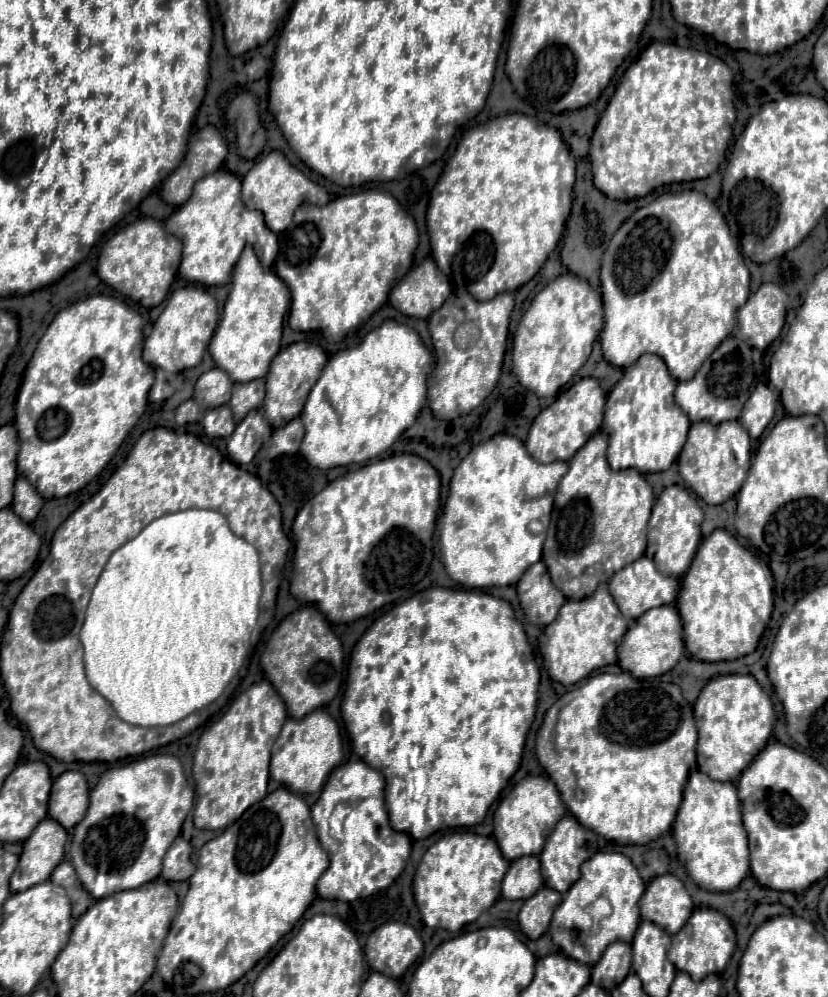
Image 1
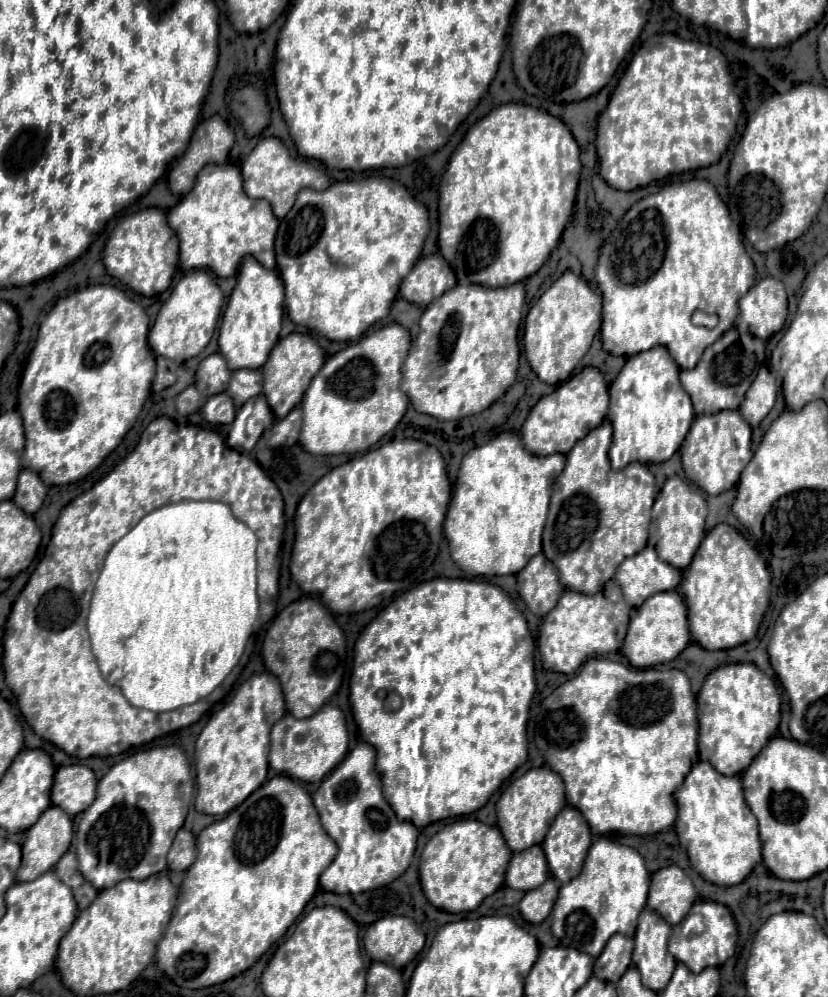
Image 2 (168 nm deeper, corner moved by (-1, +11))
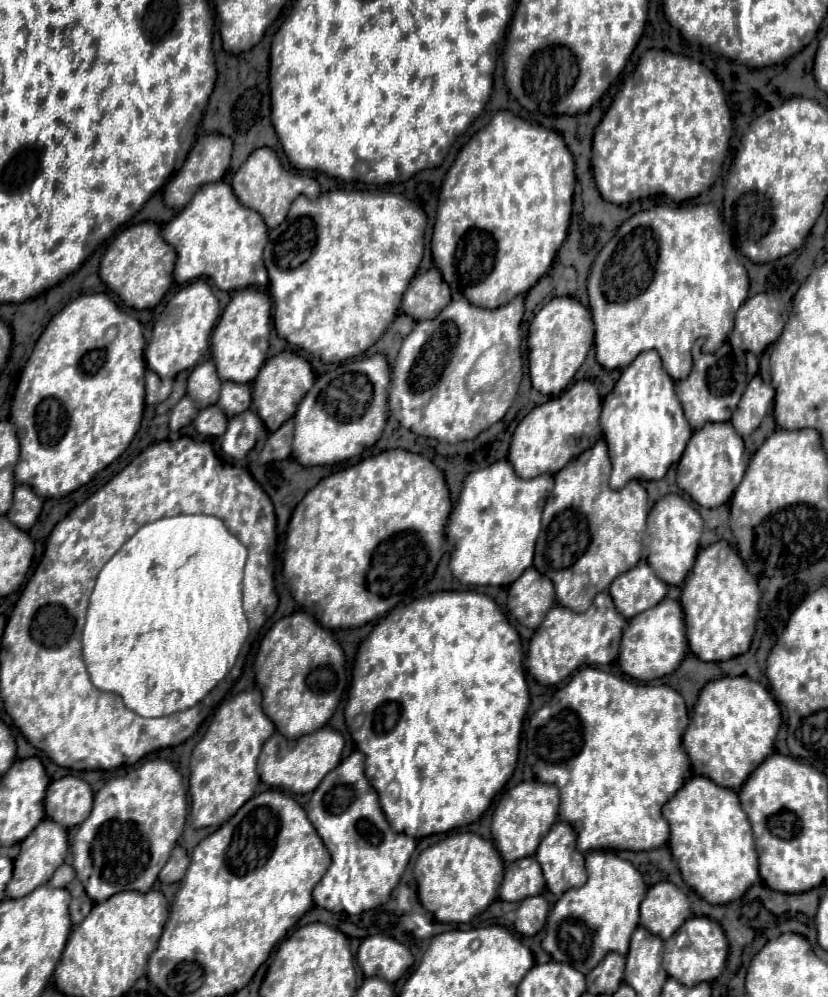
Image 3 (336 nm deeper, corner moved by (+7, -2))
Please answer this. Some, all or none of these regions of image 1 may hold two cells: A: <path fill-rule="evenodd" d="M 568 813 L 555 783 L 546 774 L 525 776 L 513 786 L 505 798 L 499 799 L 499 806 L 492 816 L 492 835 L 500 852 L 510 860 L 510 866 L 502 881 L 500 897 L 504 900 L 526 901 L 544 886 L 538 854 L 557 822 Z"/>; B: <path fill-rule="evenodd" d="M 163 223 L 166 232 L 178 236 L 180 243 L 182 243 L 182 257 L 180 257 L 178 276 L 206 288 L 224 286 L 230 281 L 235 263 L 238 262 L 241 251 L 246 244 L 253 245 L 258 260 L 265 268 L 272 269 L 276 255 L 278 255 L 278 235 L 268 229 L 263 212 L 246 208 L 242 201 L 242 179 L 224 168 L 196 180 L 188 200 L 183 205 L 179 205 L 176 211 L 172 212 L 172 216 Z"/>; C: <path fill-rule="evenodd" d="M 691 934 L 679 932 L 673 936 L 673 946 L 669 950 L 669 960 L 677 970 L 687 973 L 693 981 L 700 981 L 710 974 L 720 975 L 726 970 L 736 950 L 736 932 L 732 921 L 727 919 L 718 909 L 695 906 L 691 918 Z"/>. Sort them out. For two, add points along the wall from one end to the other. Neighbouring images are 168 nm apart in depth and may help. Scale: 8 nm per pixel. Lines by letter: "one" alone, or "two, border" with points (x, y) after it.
A: two, border (537, 855), (520, 855), (510, 861)
B: one
C: one

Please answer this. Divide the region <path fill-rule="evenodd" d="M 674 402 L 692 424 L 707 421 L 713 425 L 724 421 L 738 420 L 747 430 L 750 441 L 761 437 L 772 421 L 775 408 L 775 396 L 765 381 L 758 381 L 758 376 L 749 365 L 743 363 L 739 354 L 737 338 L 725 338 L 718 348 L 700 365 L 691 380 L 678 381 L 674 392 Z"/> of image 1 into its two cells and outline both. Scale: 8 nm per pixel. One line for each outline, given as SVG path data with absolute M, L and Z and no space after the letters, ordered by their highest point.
M729 336L700 365L691 380L678 381L674 402L688 416L692 424L702 421L711 422L713 425L722 424L724 421L738 420L757 382L758 376L749 365L743 363L737 338Z
M758 381L744 404L738 421L747 430L750 441L755 442L761 437L768 424L772 421L775 411L775 396L765 381Z

